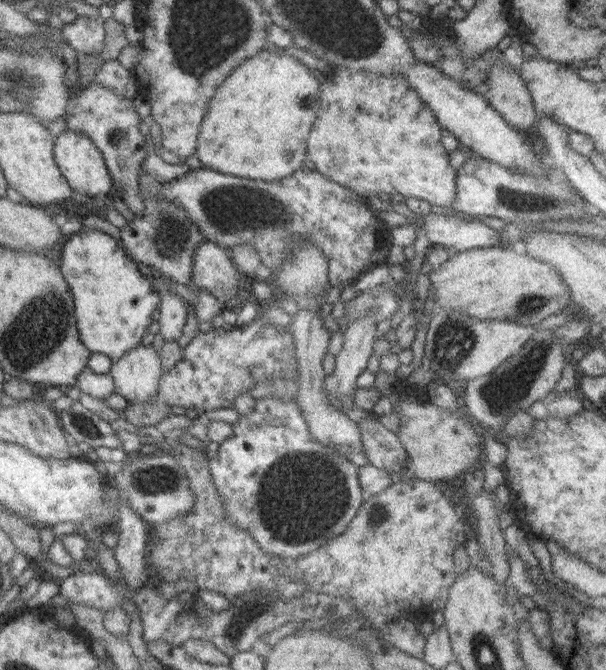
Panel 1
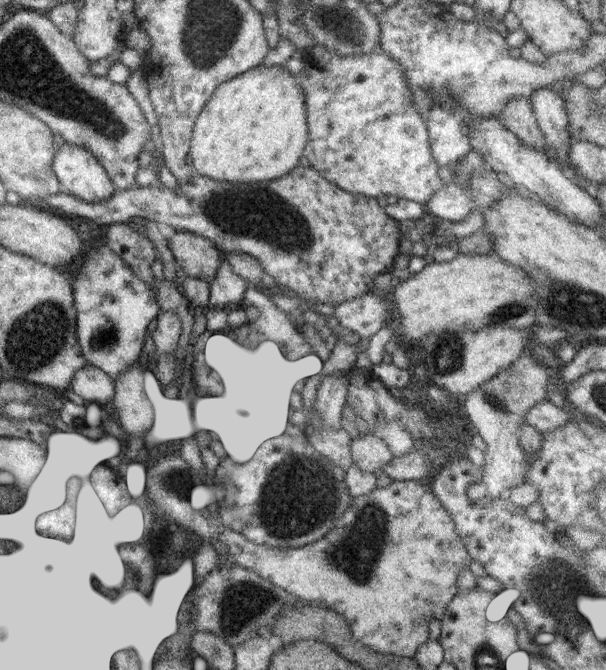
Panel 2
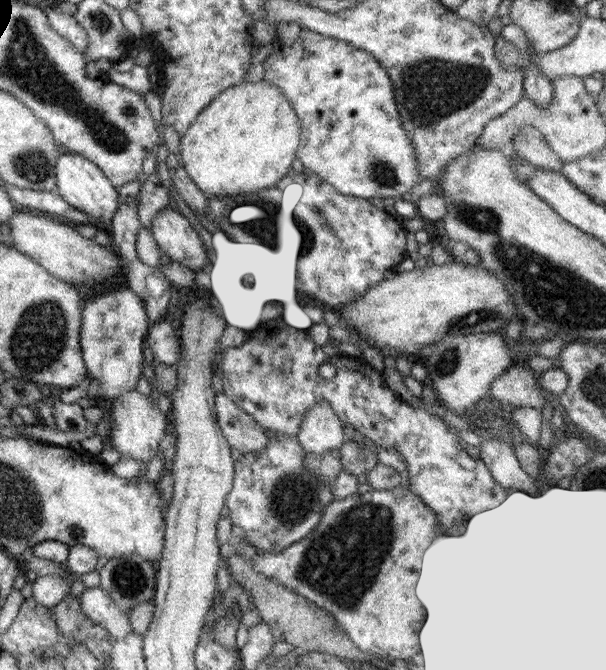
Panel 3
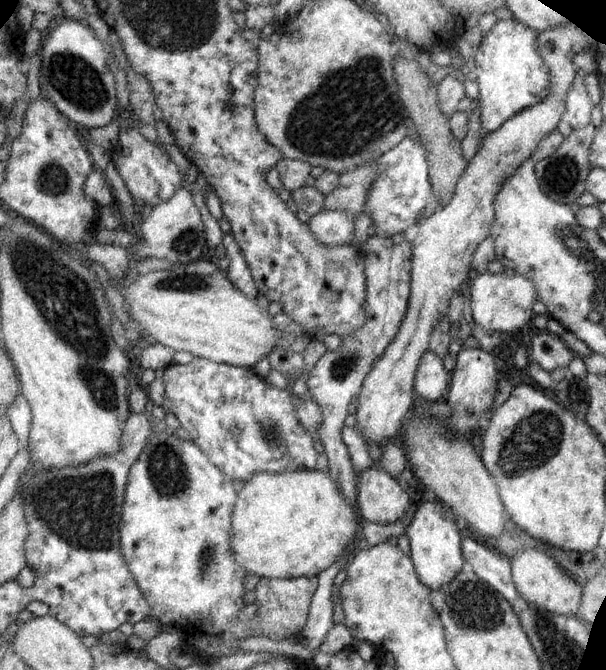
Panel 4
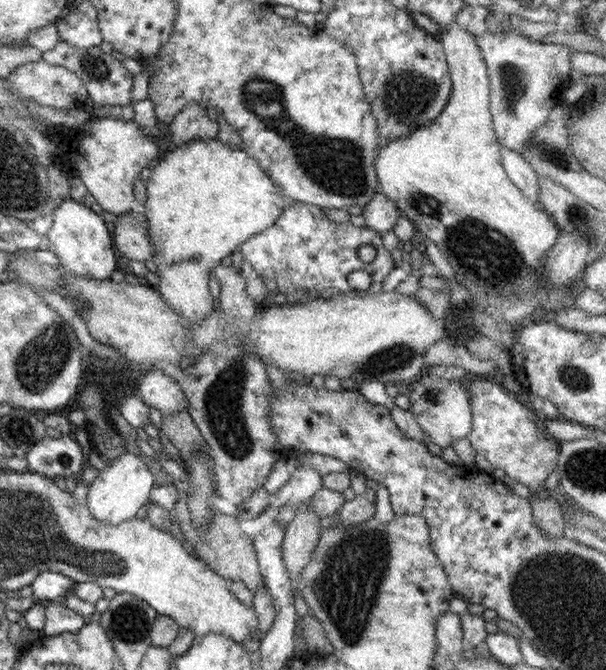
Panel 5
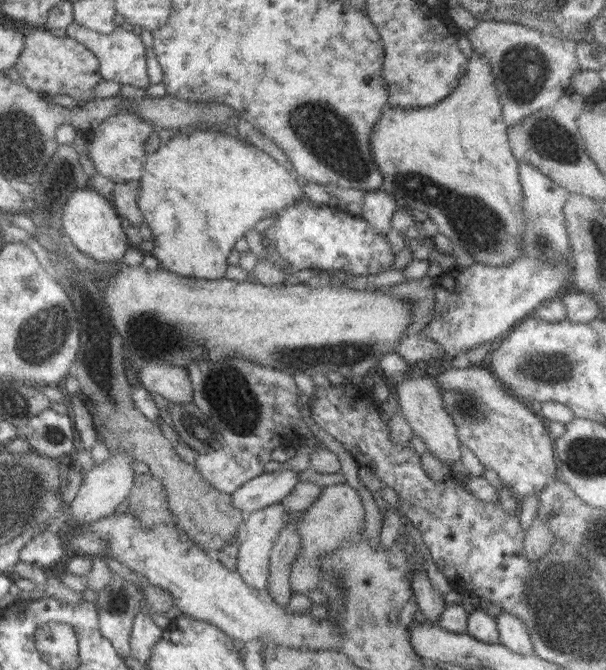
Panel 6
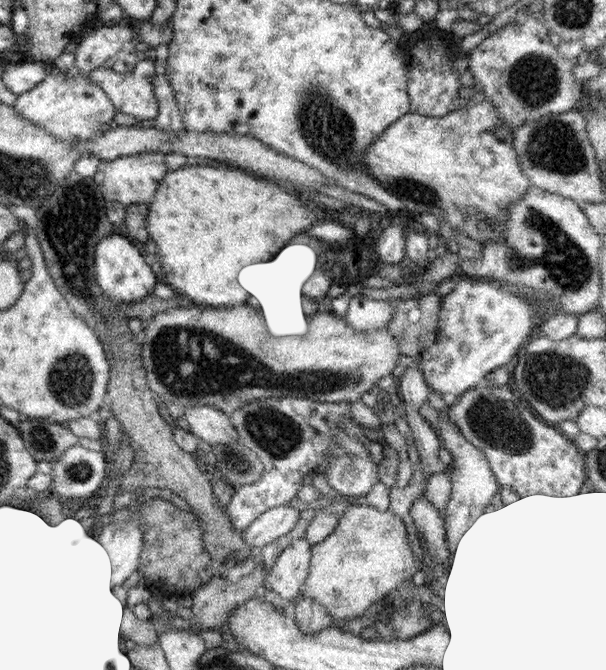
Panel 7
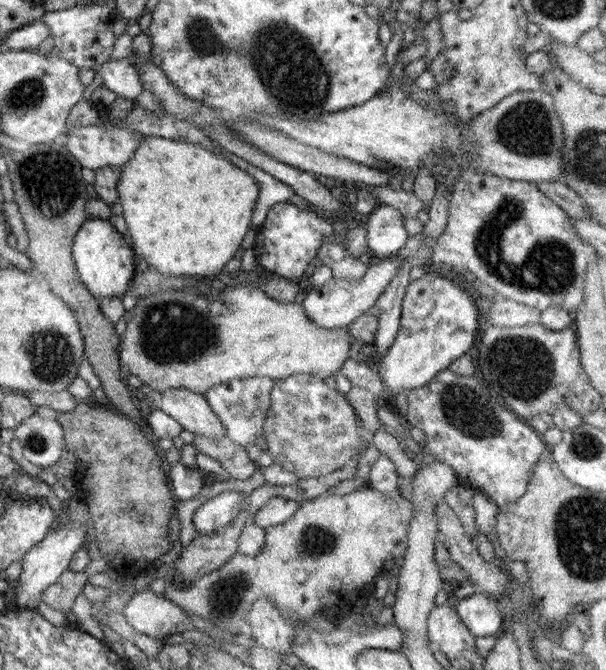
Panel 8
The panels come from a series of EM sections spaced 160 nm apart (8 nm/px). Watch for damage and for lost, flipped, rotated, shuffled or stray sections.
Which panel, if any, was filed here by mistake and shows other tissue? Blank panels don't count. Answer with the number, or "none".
none

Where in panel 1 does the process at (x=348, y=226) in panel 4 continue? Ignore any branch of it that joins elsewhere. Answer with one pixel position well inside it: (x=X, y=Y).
(x=359, y=340)

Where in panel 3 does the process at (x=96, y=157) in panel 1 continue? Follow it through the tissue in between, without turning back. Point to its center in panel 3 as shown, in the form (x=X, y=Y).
(x=84, y=186)

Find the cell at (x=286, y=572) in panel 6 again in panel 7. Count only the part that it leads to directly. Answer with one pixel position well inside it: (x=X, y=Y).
(x=311, y=618)

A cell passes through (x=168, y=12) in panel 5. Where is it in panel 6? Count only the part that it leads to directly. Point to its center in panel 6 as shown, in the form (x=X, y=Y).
(x=146, y=3)

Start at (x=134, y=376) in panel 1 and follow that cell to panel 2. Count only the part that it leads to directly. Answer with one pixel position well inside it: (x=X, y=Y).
(x=139, y=400)

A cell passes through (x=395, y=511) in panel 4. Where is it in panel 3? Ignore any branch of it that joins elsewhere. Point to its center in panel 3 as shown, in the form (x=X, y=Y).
(x=172, y=232)

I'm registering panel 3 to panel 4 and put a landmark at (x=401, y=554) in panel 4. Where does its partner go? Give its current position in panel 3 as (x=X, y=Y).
(x=116, y=177)

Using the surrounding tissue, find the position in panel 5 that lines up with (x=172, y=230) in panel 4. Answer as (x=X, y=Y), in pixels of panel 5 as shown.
(x=455, y=391)

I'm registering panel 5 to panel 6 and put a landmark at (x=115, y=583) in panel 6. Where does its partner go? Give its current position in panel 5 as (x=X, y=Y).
(x=123, y=609)

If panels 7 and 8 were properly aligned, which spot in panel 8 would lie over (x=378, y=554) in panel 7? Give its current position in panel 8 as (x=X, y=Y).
(x=343, y=533)

